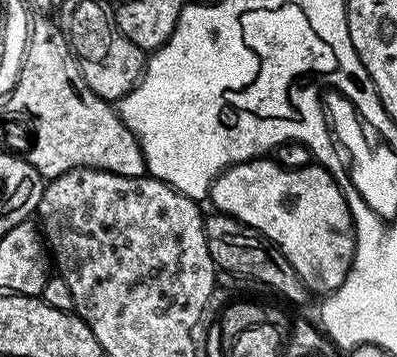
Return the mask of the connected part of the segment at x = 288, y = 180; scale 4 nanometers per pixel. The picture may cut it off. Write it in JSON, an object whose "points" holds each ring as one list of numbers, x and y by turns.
{"points":[[270,157,233,163,214,178,208,199,209,202,214,202,215,212,239,219,244,225,256,229,265,239,270,240,273,246,284,253,284,257,288,257,292,269,296,269,302,283,311,292,335,291,344,281,344,277,348,277,354,260,354,218,350,215,342,190,325,167,311,165,284,169]]}

